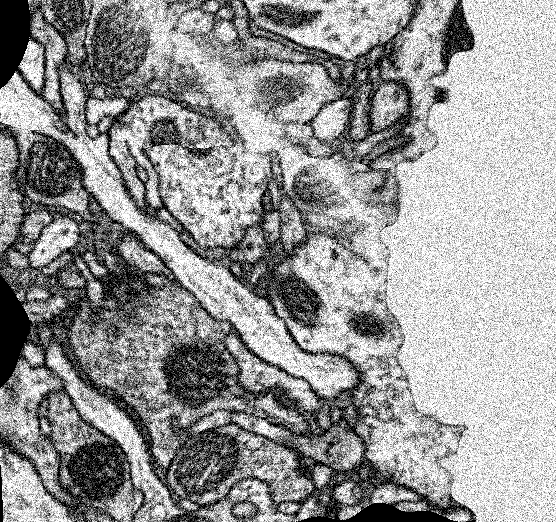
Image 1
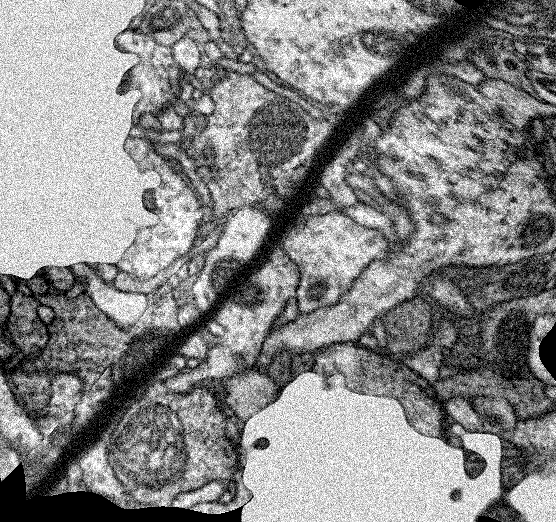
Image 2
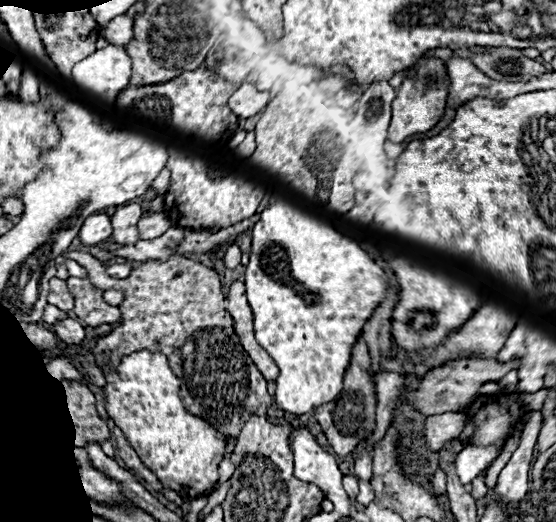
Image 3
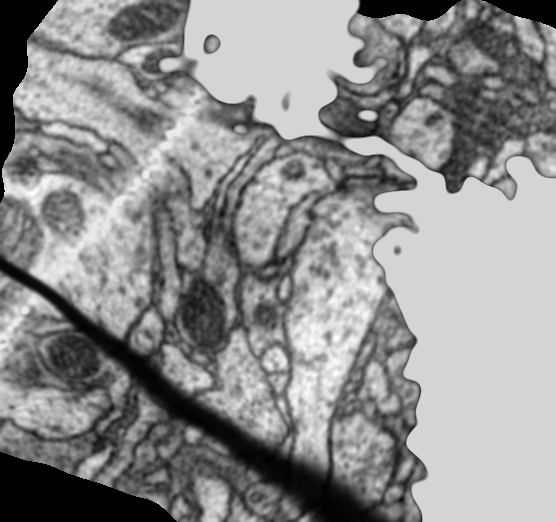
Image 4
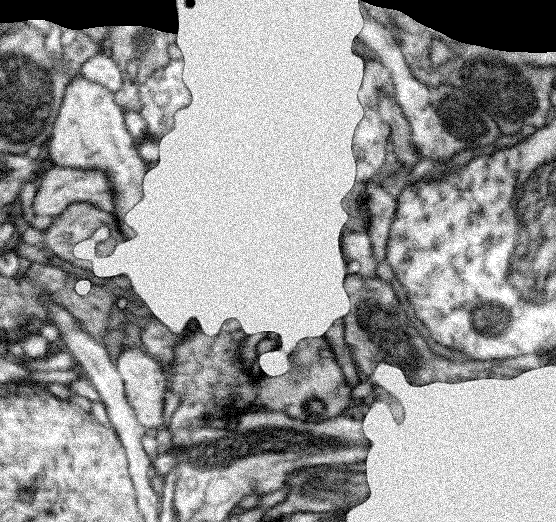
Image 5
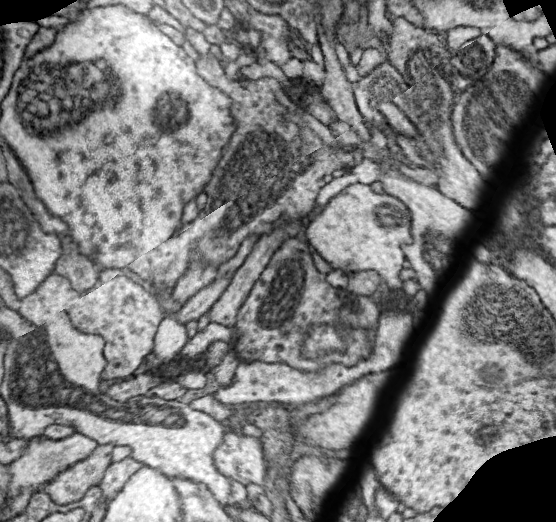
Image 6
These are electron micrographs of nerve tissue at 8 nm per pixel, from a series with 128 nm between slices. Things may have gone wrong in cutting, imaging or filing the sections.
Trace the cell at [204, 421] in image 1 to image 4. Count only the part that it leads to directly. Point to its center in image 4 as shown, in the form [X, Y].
[356, 244]

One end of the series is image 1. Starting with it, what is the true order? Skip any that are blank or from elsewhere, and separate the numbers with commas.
1, 2, 3, 4, 5, 6

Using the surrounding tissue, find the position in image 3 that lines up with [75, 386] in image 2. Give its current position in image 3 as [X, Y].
[153, 360]

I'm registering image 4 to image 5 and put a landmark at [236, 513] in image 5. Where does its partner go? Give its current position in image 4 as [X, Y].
[412, 93]

